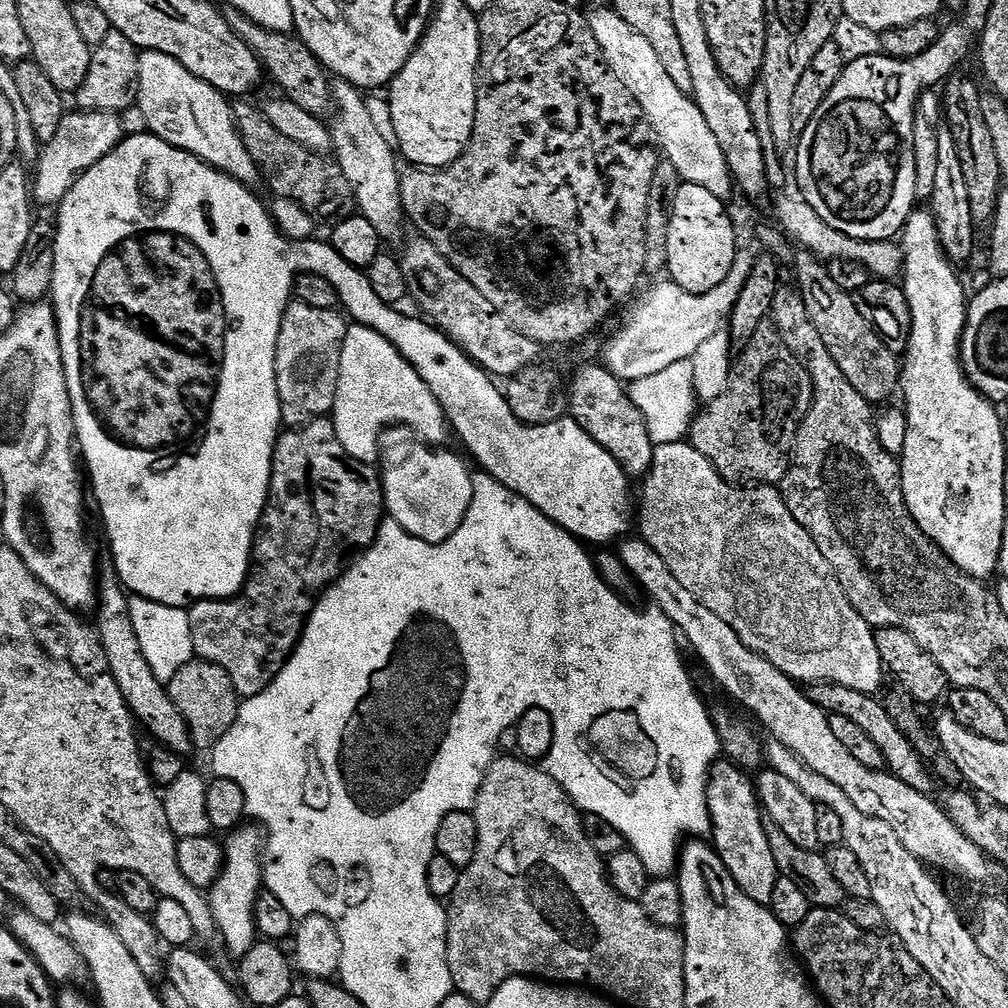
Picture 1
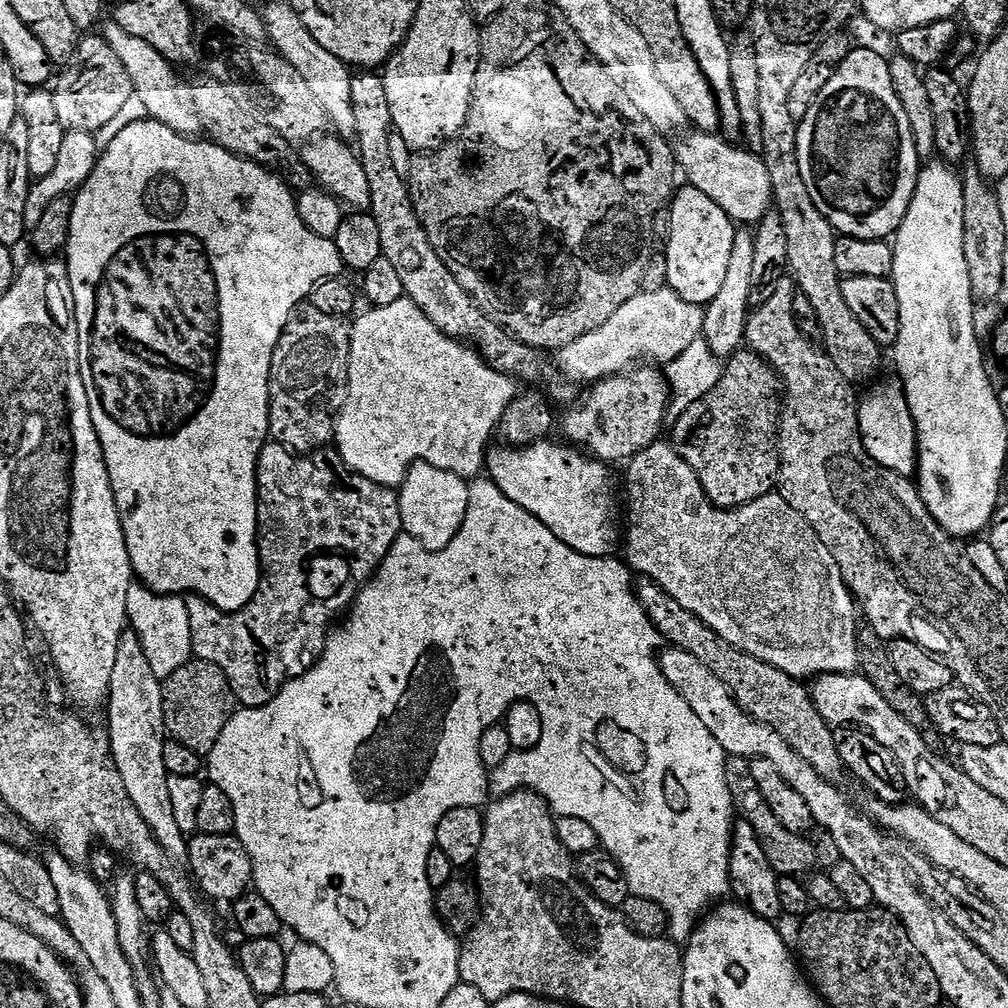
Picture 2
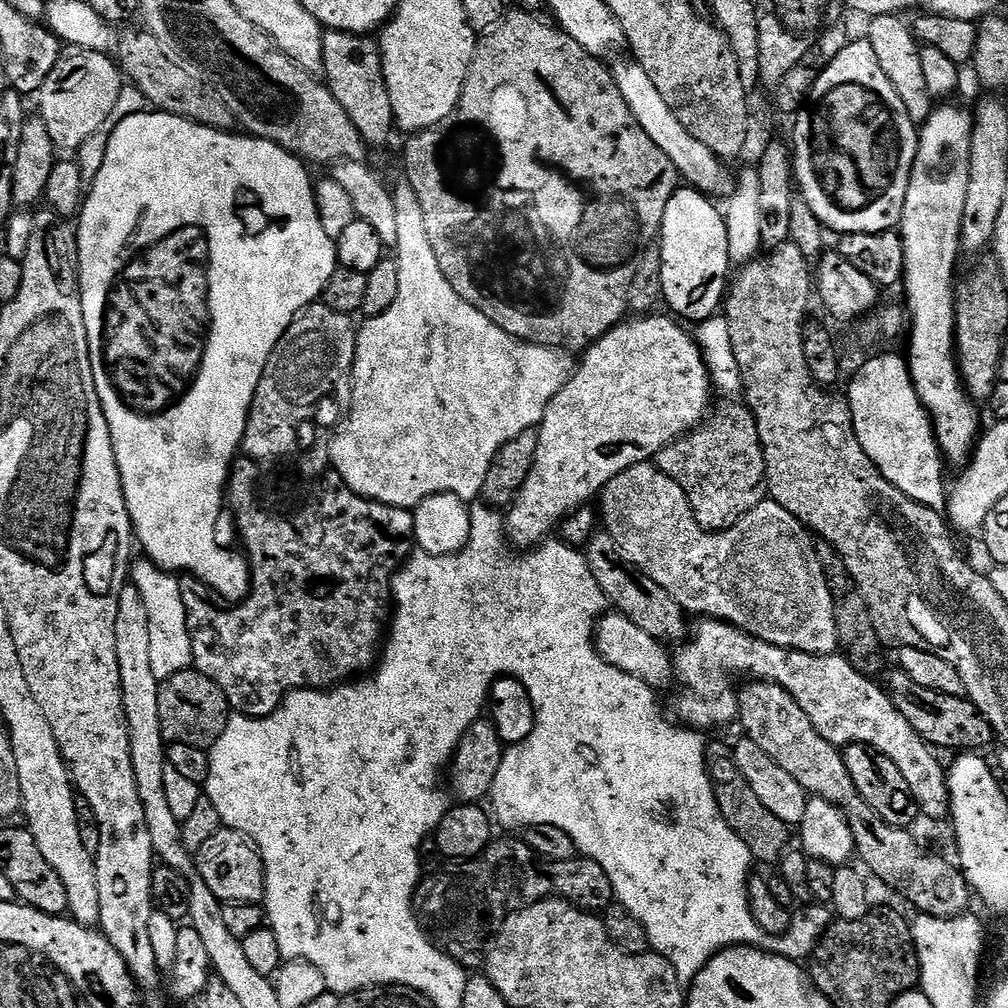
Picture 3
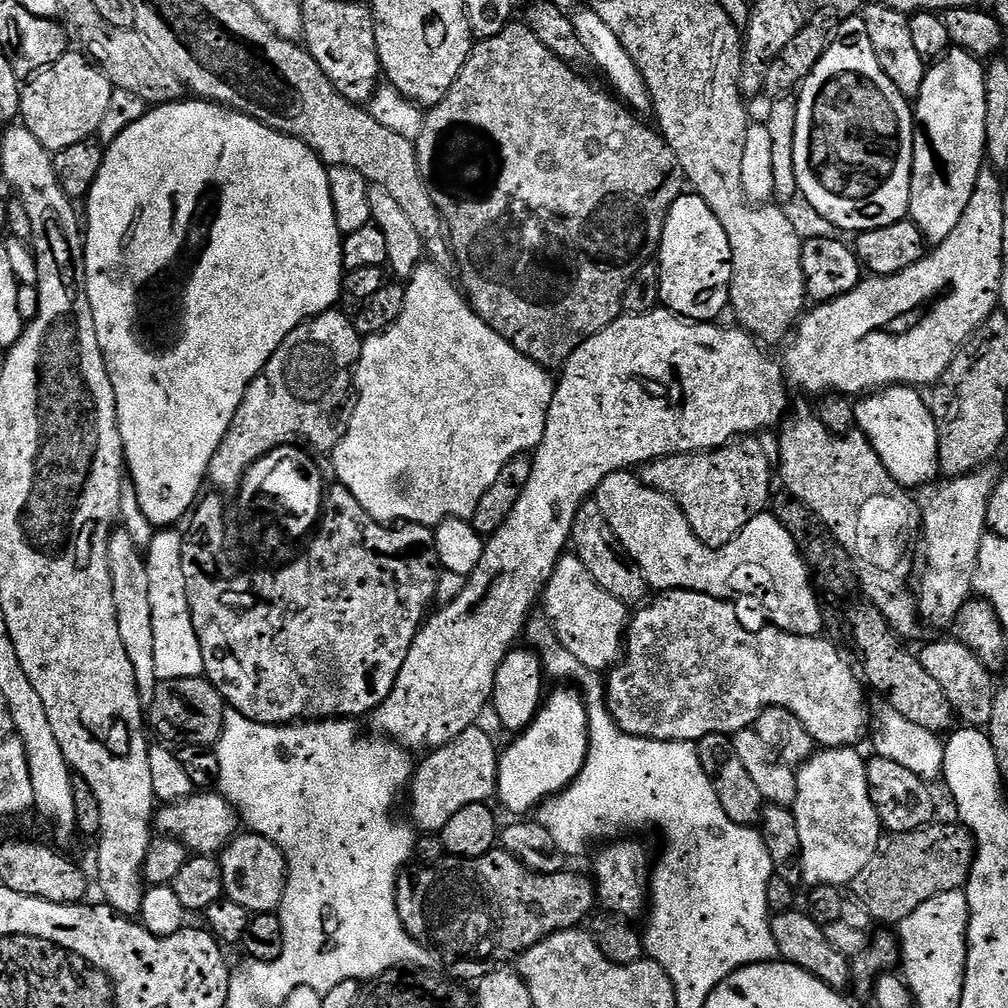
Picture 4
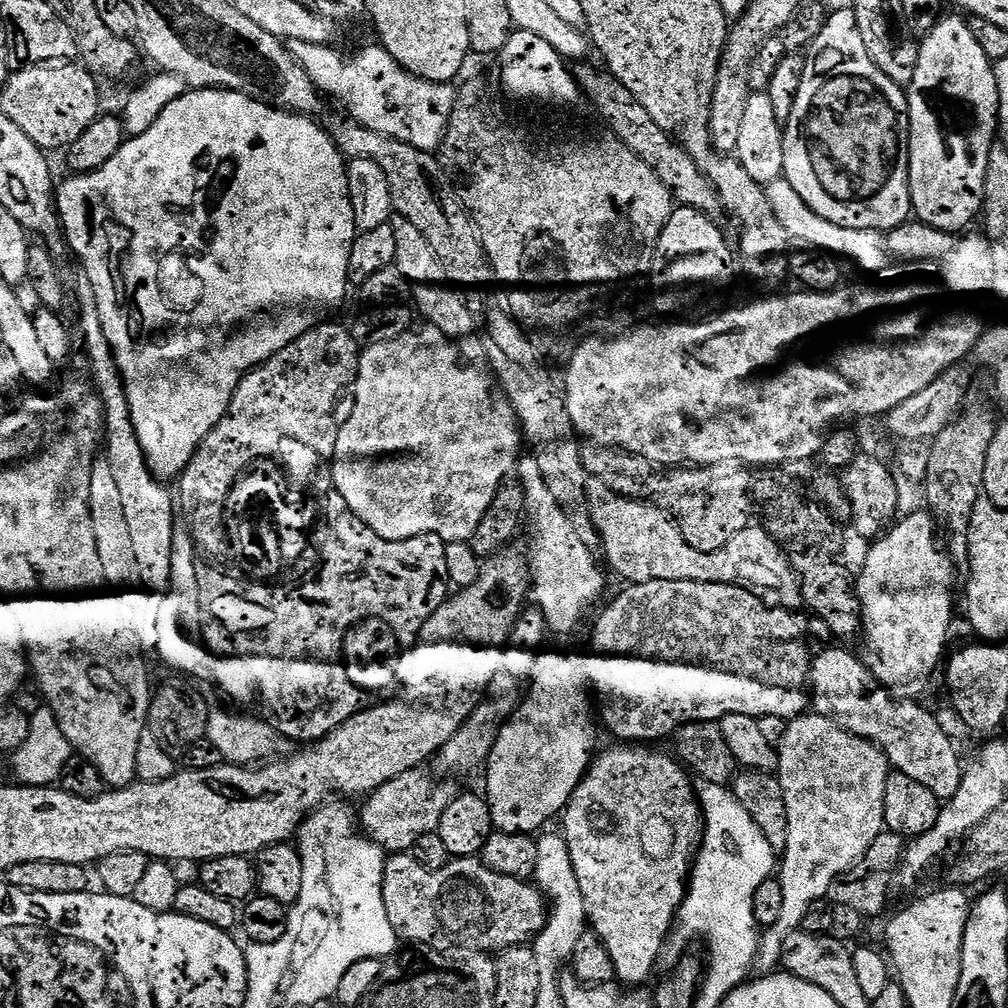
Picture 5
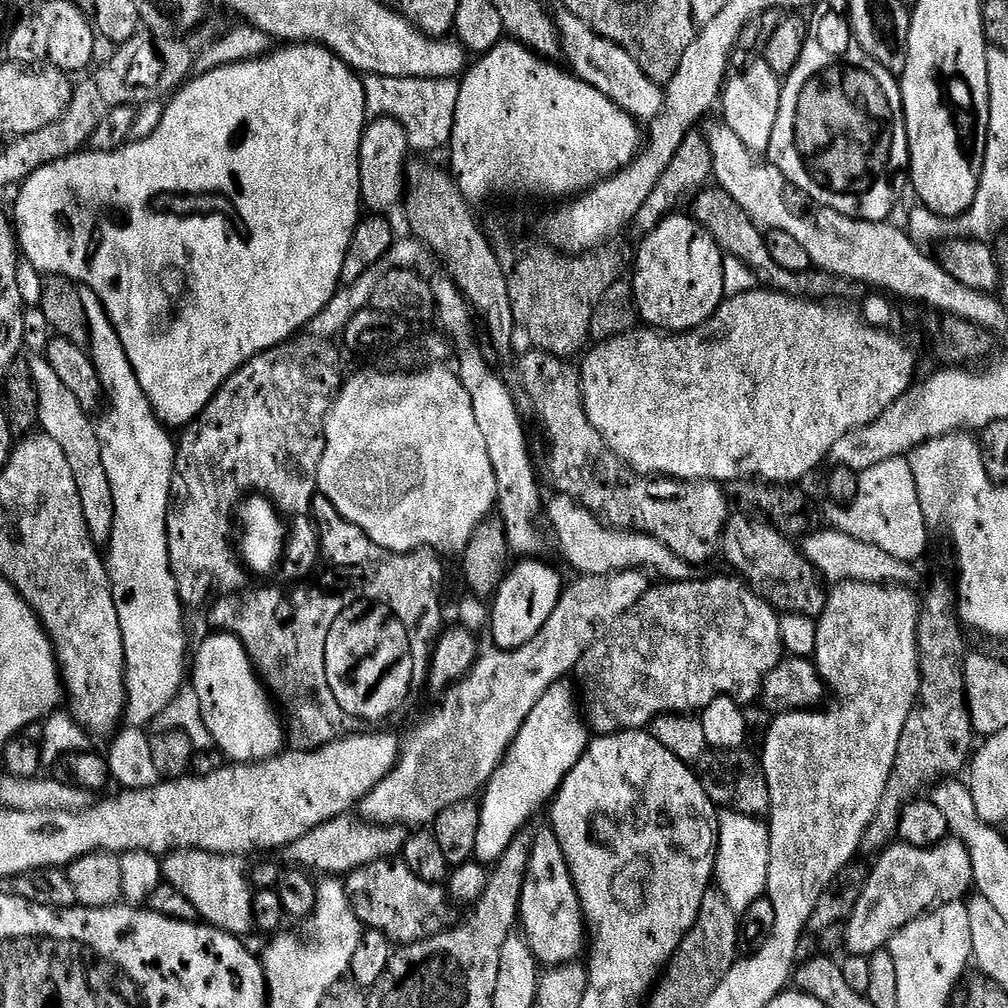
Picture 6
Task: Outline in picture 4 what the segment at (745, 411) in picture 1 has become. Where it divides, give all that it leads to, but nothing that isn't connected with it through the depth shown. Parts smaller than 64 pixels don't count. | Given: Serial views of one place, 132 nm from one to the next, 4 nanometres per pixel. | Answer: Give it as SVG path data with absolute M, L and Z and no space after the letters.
M737 438L723 448L712 452L687 452L684 456L664 456L639 465L640 483L666 494L686 514L686 522L696 537L711 548L725 548L755 516L761 515L768 504L768 495L774 484L774 464L768 461L768 452L756 438Z

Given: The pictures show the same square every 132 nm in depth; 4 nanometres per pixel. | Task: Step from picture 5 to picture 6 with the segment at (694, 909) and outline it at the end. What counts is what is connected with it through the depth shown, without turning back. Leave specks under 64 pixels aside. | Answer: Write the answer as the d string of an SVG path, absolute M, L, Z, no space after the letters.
M731 817L732 825L727 825L726 834L721 835L720 847L716 849L715 883L736 913L745 912L750 902L761 899L768 891L768 863L770 862L770 834L767 823L760 818Z

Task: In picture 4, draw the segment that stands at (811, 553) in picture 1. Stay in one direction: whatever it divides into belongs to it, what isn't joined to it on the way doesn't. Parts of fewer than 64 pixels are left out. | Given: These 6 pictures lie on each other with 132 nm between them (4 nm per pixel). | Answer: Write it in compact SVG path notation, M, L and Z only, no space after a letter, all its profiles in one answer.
M635 471L615 472L604 479L594 493L598 506L602 506L602 514L606 514L606 522L612 532L620 539L620 546L630 557L631 563L640 569L649 585L656 590L679 590L681 592L701 592L707 596L732 598L735 592L744 596L757 596L764 600L764 608L773 625L783 632L799 636L819 636L825 630L824 612L820 609L820 600L812 589L813 577L800 555L794 538L776 520L775 515L761 514L755 516L725 548L706 546L694 534L690 522L686 522L686 514L666 494L640 483Z

